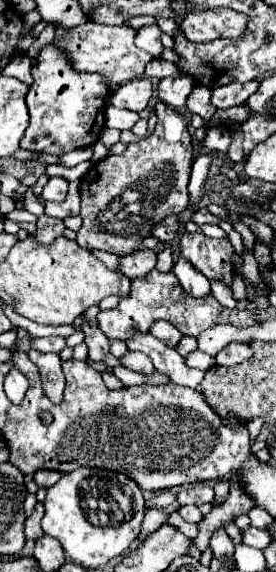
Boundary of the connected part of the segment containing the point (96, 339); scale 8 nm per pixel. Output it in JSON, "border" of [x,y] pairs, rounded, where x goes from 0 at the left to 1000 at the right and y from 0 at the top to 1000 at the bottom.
{"border":[[[297,566],[297,573],[312,580],[304,598],[319,601],[319,626],[333,633],[377,633],[391,608],[399,608],[399,594],[384,591],[384,584],[370,584],[362,573],[341,573],[341,570],[319,570],[319,566]]]}

